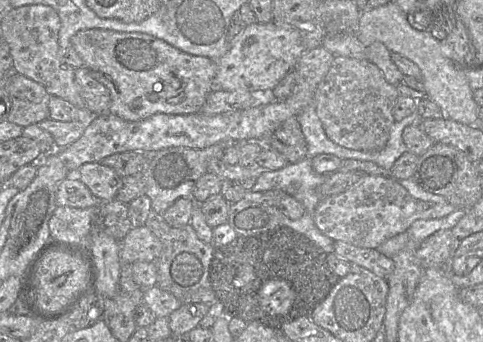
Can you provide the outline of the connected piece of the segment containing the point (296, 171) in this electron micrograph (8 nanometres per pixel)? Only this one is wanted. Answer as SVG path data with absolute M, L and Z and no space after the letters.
M305 158L298 163L288 163L285 167L276 171L261 170L253 192L269 190L282 190L294 195L299 187L316 189L324 183L328 175L319 174L312 166L313 158Z

